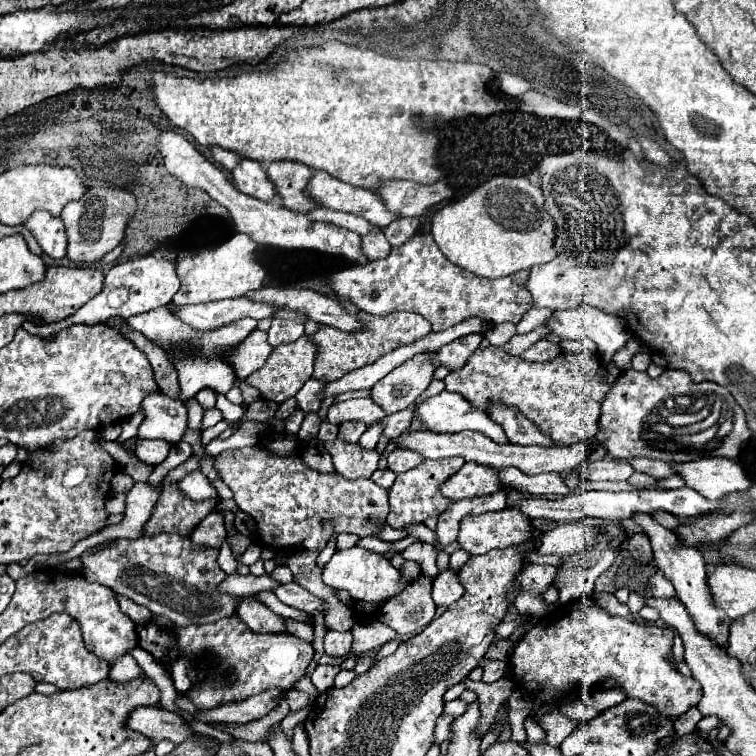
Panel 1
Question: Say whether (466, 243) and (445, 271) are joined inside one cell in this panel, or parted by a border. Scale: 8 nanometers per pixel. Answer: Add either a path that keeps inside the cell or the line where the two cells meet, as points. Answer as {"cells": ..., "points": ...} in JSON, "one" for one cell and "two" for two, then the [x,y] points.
{"cells":"two","points":[[430,232],[433,235],[435,244],[449,262],[481,278],[494,280],[510,276],[515,272],[530,271]]}

